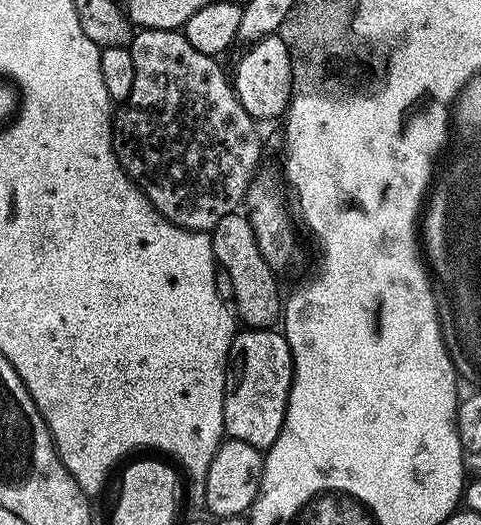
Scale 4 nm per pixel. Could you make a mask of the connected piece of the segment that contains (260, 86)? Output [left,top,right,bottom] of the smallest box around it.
[233,33,293,123]

